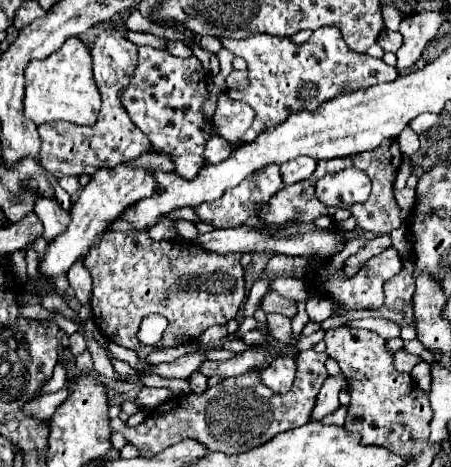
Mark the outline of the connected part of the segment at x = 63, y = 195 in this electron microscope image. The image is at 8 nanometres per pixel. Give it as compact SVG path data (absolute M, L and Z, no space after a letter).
M47 174L47 176L49 176L49 182L51 182L51 186L53 186L55 190L55 195L56 198L58 198L57 201L59 202L59 204L61 204L61 206L63 206L65 210L70 210L71 209L70 195L59 186L58 180L57 178L55 178L55 176L53 176L53 174Z

